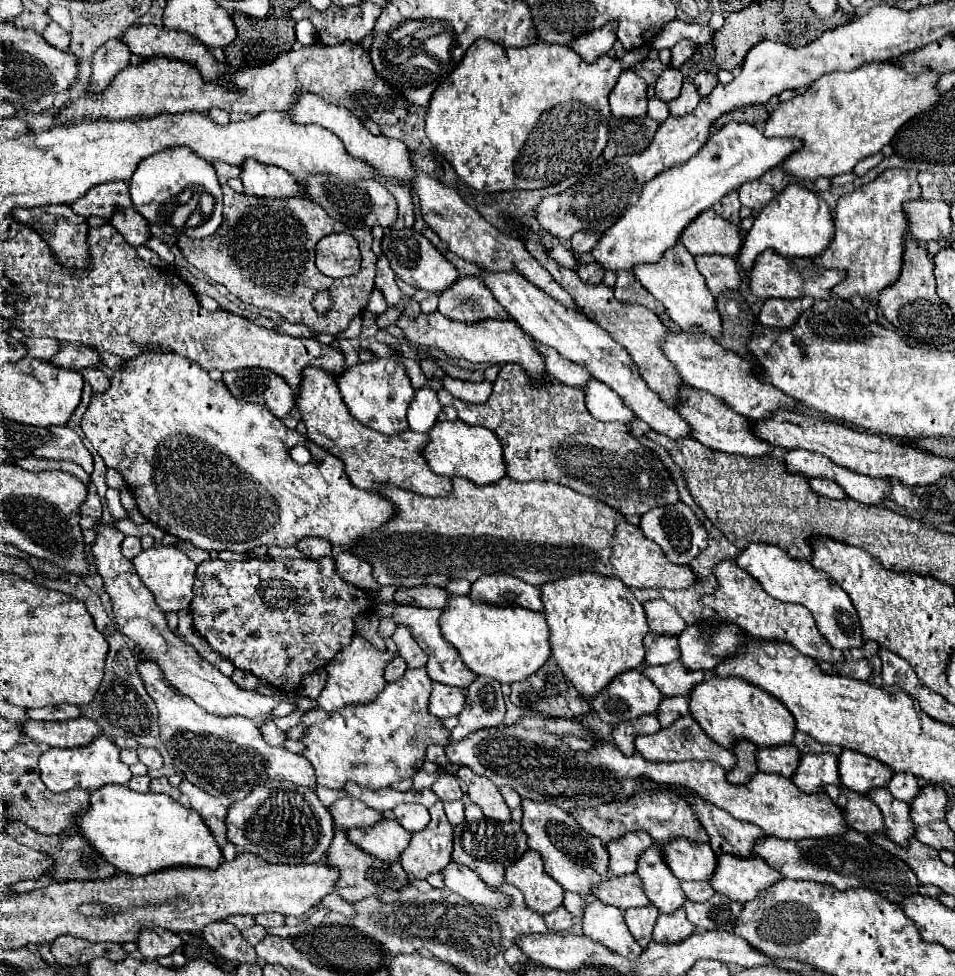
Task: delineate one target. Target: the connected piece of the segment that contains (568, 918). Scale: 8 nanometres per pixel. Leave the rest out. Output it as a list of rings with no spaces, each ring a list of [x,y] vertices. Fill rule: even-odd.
[[[558,907],[552,913],[546,913],[544,921],[550,927],[550,931],[568,931],[572,927],[572,915],[564,907]]]

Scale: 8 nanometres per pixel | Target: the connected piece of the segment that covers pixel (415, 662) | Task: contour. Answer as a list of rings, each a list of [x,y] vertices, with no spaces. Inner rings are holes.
[[[398,627],[396,633],[392,635],[392,641],[398,647],[400,657],[406,661],[408,667],[424,667],[426,665],[426,653],[418,647],[418,643],[412,639],[410,631]]]

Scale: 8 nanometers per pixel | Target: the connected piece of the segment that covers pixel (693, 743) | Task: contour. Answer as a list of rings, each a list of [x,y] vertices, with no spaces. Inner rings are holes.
[[[682,717],[672,727],[660,729],[654,735],[640,735],[636,739],[636,751],[646,761],[654,761],[654,763],[664,763],[664,761],[712,761],[726,771],[730,771],[736,763],[736,755],[732,751],[726,751],[724,747],[718,747],[718,743],[714,743],[702,731],[702,727],[698,727],[694,717]]]

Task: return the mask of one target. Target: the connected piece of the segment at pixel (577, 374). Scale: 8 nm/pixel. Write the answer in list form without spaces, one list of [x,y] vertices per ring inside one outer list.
[[[536,343],[536,345],[538,345],[538,351],[542,353],[542,357],[546,361],[546,371],[548,371],[550,377],[554,377],[556,381],[560,381],[564,385],[570,385],[570,387],[578,387],[578,389],[586,387],[590,375],[584,367],[564,359],[552,347],[546,347],[542,343]]]

